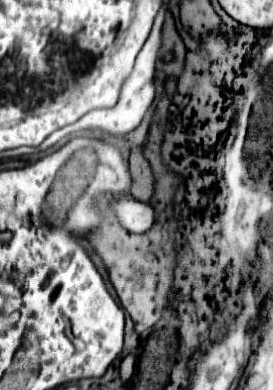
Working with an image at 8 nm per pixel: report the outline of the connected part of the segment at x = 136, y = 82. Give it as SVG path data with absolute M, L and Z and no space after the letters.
M156 19L154 21L154 27L144 43L144 47L140 49L138 57L136 57L136 65L132 69L132 75L122 83L122 91L120 91L120 99L114 107L110 109L98 109L98 111L90 111L86 113L82 119L78 119L76 123L64 127L64 129L58 129L54 131L40 147L38 151L46 151L50 147L54 147L56 143L60 143L64 137L68 139L70 135L76 135L76 133L106 133L106 135L114 135L114 137L120 137L120 135L126 135L130 133L132 129L136 129L144 117L144 113L148 111L148 107L152 105L154 101L154 63L156 63L156 53L158 53L158 47L160 47L160 27L162 27L162 21Z

